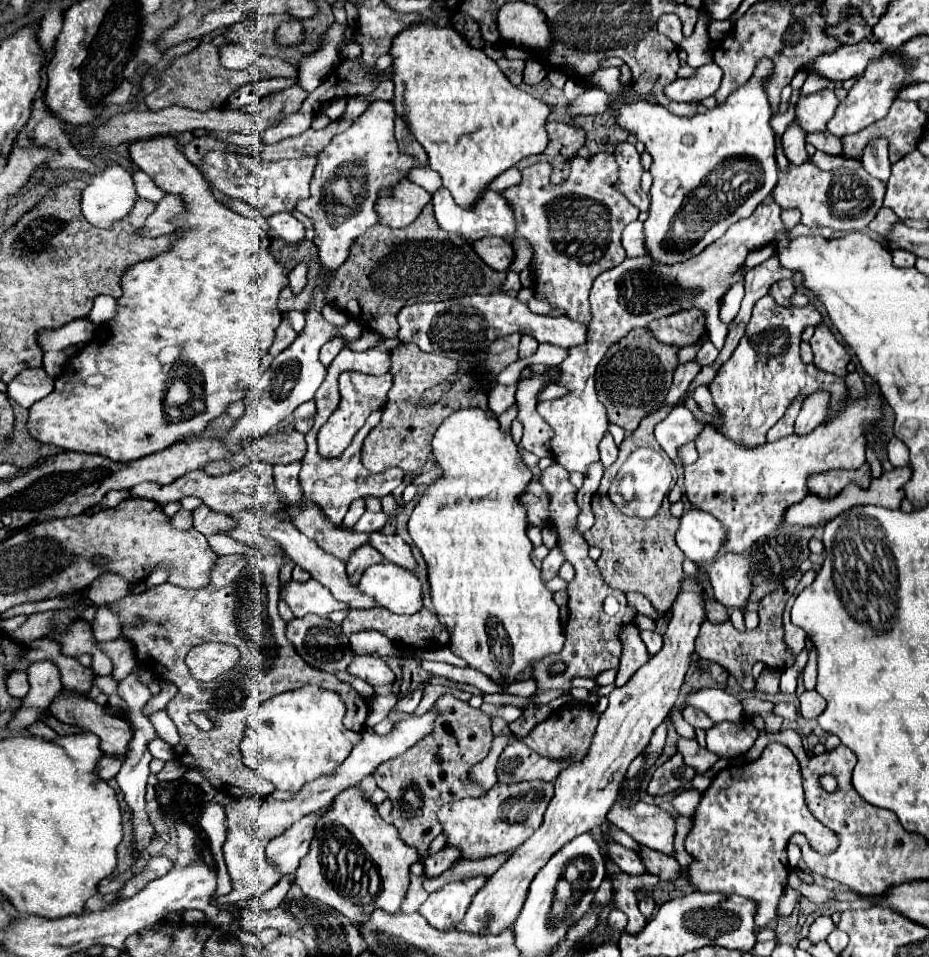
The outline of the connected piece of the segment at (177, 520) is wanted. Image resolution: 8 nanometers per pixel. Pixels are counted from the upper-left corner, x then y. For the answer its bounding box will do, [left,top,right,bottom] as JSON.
[173,510,193,530]

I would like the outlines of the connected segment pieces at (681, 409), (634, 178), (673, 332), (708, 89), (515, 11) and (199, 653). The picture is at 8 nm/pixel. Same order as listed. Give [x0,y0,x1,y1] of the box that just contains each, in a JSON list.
[[655,406,707,464],[615,142,649,212],[649,310,705,346],[663,62,721,102],[499,2,549,48],[187,642,239,682]]

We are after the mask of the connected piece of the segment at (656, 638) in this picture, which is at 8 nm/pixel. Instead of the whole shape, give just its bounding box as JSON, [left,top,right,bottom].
[641,630,663,656]

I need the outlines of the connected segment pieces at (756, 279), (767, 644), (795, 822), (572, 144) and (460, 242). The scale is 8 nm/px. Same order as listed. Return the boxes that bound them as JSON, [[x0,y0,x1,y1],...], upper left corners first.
[[735,256,793,324],[695,570,803,690],[685,744,837,930],[543,122,585,184],[271,202,507,338]]

